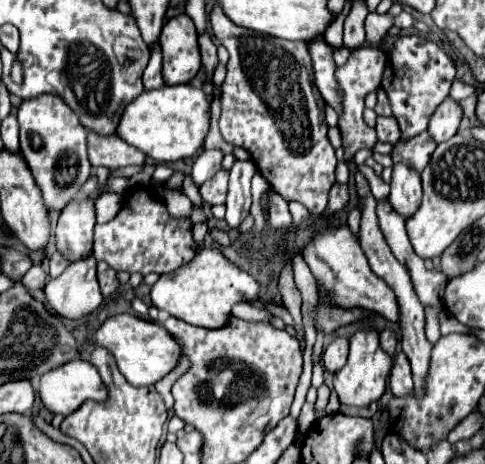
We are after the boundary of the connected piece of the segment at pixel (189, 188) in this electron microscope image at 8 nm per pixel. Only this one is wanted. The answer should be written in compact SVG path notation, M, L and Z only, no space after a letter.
M190 175L184 179L184 193L186 193L186 197L192 201L192 203L196 203L196 207L204 207L204 201L202 201L202 197L200 197L200 193L198 193L198 187L192 183L192 179L190 179Z

